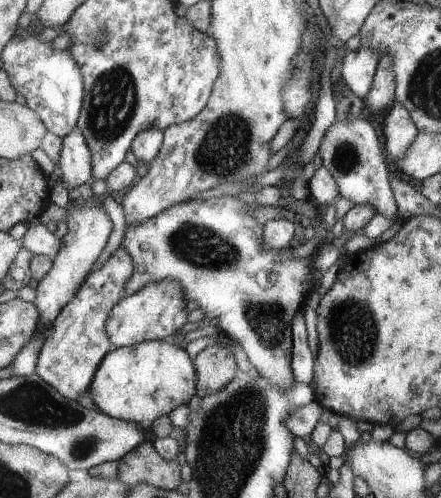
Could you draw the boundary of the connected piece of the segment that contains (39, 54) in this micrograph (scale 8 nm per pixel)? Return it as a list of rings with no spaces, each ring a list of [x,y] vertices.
[[[32,34],[24,40],[13,39],[9,42],[2,54],[2,68],[9,73],[13,86],[23,94],[27,104],[40,116],[48,130],[61,138],[65,138],[77,128],[84,109],[84,96],[86,93],[84,74],[69,51],[55,51],[51,46],[51,42],[44,44],[37,36]]]

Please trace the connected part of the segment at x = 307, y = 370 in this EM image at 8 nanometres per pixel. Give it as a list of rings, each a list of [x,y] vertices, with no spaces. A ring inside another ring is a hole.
[[[301,313],[293,322],[292,370],[299,383],[310,385],[314,381],[316,355],[309,344],[305,316]]]

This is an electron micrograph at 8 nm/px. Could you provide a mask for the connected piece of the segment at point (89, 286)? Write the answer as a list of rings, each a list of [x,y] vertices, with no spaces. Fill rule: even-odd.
[[[122,243],[100,267],[86,278],[77,296],[55,319],[41,349],[36,373],[69,400],[88,391],[88,386],[91,385],[98,366],[111,352],[112,342],[106,332],[106,326],[112,310],[129,296],[126,285],[134,273],[132,254]]]

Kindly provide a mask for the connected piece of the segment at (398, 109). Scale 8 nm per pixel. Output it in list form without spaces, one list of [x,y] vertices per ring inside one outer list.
[[[397,100],[385,116],[382,130],[386,150],[390,159],[395,160],[408,154],[408,148],[420,133],[410,112]]]

